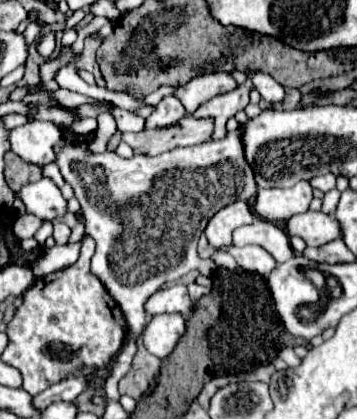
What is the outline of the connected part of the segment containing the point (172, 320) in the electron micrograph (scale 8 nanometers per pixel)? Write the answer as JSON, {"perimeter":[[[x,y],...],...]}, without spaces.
{"perimeter":[[[178,313],[154,315],[142,333],[142,343],[152,355],[164,359],[172,353],[176,341],[182,337],[184,331],[186,319],[182,315]]]}

